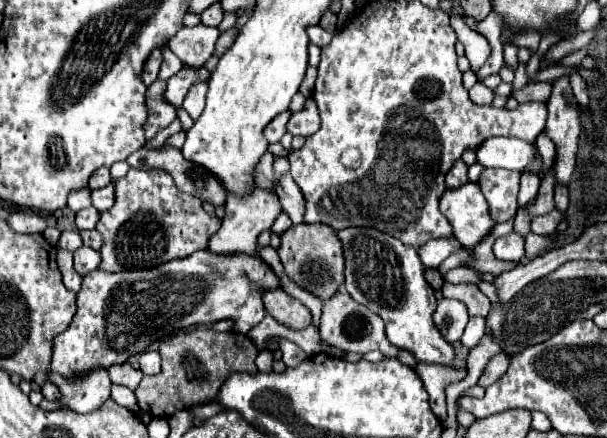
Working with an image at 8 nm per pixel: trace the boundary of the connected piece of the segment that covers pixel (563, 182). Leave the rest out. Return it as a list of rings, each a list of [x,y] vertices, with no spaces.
[[[566,76],[558,78],[552,88],[552,96],[548,104],[548,120],[544,134],[556,144],[556,162],[554,162],[554,184],[556,186],[570,186],[574,162],[576,162],[576,148],[580,136],[580,122],[578,122],[578,108],[572,104],[568,106],[564,92],[572,92],[570,82]]]

